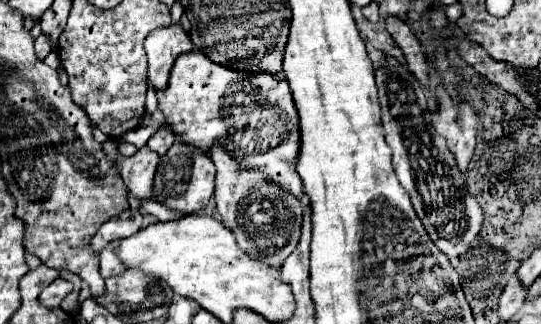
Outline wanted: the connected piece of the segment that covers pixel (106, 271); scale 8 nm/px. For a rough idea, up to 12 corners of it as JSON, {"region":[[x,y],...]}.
{"region":[[118,240],[110,242],[100,256],[104,280],[124,272],[122,262],[112,252]]}

